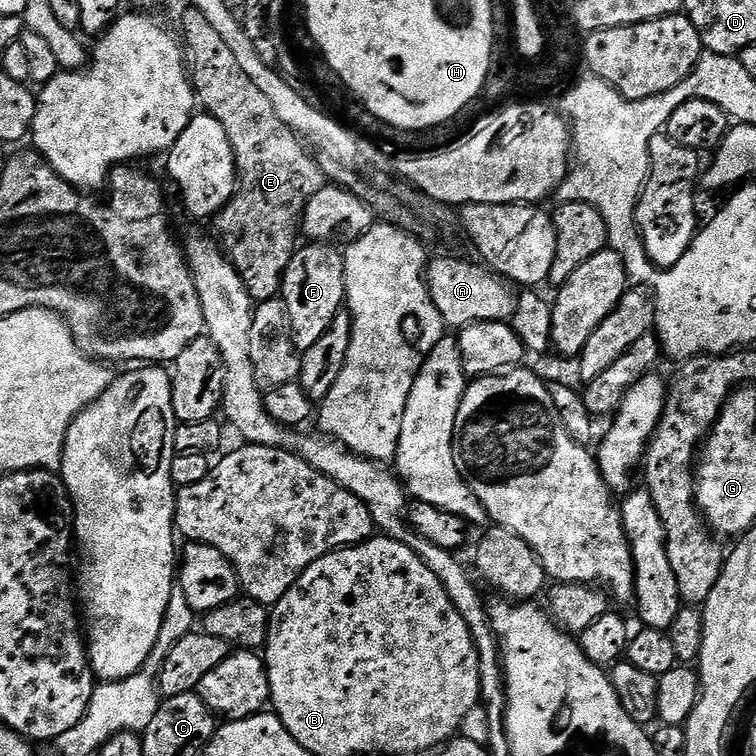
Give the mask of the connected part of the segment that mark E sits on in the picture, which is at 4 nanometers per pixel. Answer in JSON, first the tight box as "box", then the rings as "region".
{"box":[179,6,326,301],"region":[[[189,6],[184,10],[180,16],[179,35],[182,37],[182,47],[186,53],[186,64],[190,69],[196,99],[207,115],[222,122],[222,130],[226,130],[226,138],[230,138],[236,163],[236,192],[214,218],[217,232],[215,235],[224,255],[236,268],[253,301],[275,300],[280,296],[286,266],[290,266],[290,258],[298,247],[296,235],[301,235],[301,220],[307,203],[326,186],[324,169],[321,161],[316,161],[316,156],[306,147],[305,141],[277,117],[269,99],[250,82],[249,75],[238,66],[233,51],[222,42],[221,35],[210,26],[202,11]]]}

